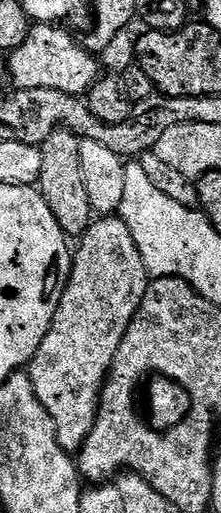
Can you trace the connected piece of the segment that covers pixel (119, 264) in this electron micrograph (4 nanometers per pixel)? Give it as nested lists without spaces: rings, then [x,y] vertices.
[[[96,218],[91,226],[78,236],[77,243],[79,248],[74,248],[71,273],[67,277],[67,284],[63,287],[57,313],[53,313],[49,333],[45,333],[37,353],[29,364],[35,397],[51,419],[57,441],[68,453],[78,452],[89,437],[95,424],[95,412],[99,409],[99,394],[107,379],[107,370],[111,367],[113,357],[117,357],[121,337],[125,337],[129,329],[129,321],[133,321],[143,300],[143,294],[147,292],[149,282],[148,272],[139,260],[135,242],[122,219]]]

